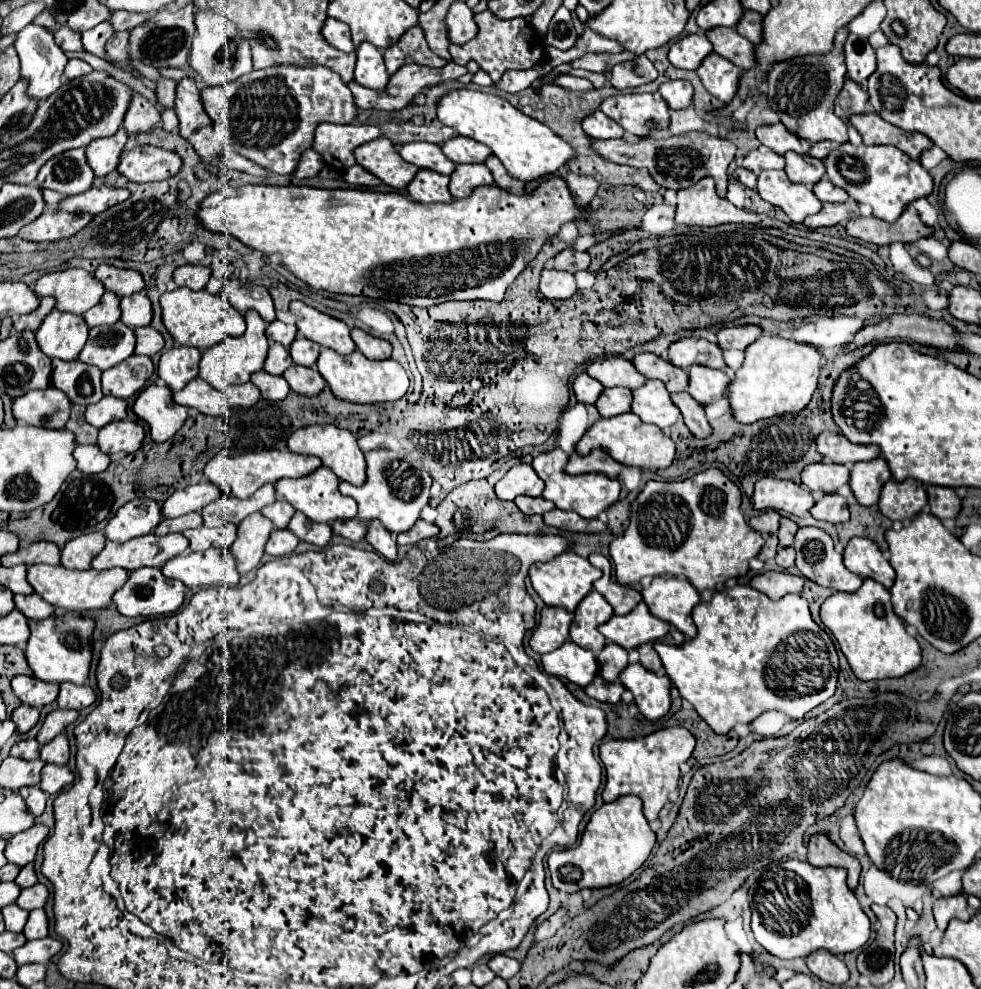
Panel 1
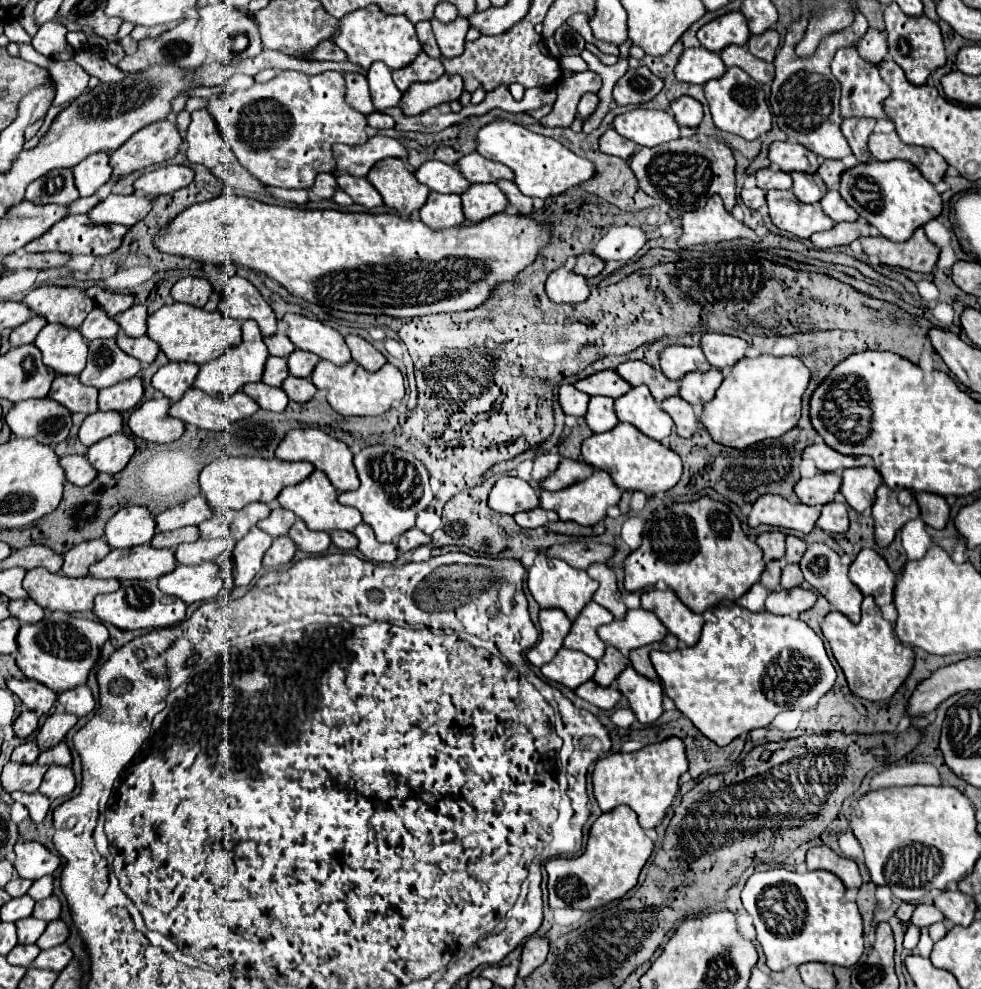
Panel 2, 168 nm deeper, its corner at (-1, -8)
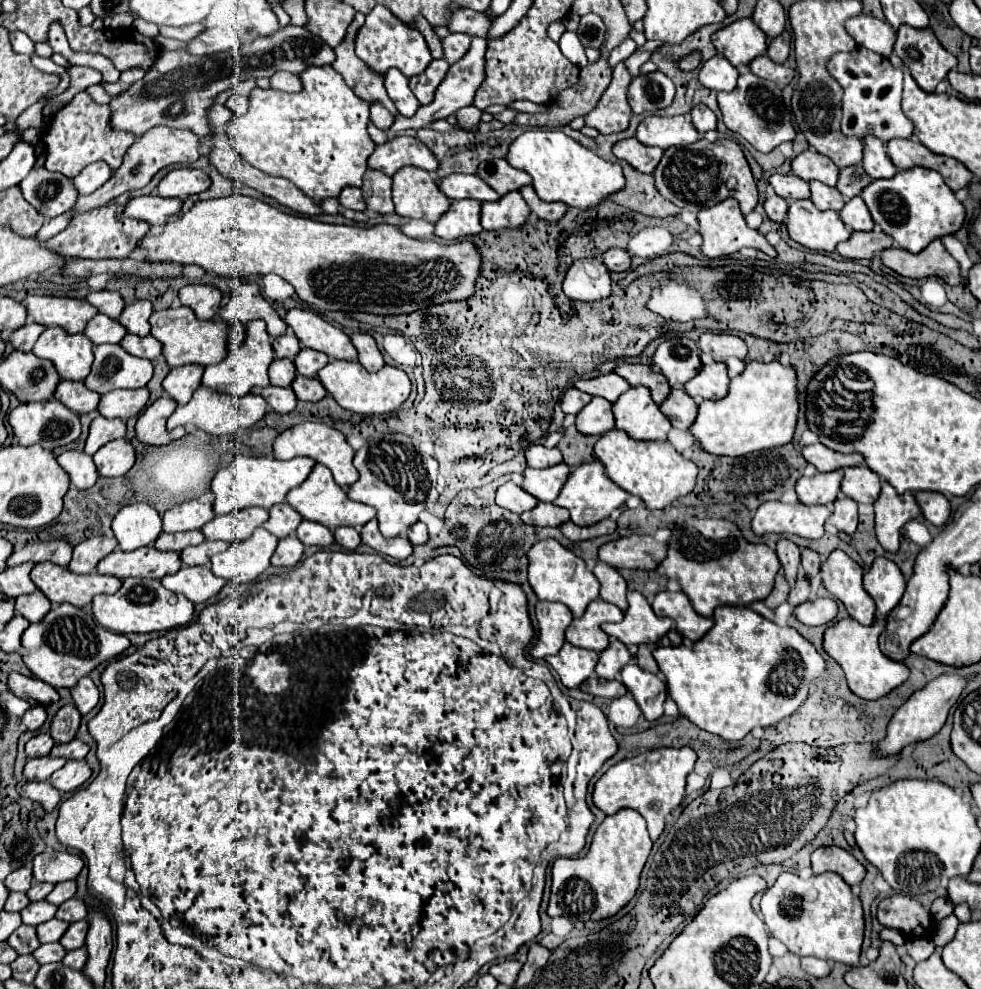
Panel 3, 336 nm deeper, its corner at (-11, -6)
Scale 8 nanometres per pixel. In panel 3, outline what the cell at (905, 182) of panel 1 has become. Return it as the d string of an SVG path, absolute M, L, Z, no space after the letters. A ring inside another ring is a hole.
M915 166L913 170L899 170L893 178L871 180L871 184L861 192L861 198L865 200L873 222L879 224L881 230L887 232L897 246L909 252L919 252L931 240L953 234L961 228L965 218L963 204L955 198L949 186L945 186L941 174L921 166Z

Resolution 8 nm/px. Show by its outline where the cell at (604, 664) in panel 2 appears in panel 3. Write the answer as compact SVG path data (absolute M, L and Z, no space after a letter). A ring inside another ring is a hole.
M611 640L611 644L601 652L599 664L597 664L597 676L605 680L619 678L619 672L623 666L627 666L631 660L631 652L623 642Z

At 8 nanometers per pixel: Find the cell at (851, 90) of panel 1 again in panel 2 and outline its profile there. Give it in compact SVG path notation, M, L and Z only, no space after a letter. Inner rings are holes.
M843 120L841 124L841 132L847 138L857 162L869 162L871 154L867 150L867 140L869 134L873 132L875 122L873 120Z

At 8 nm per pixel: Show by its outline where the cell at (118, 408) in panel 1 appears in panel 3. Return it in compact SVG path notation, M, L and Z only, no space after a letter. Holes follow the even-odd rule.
M97 416L91 422L91 430L89 430L89 438L85 442L85 452L87 454L95 454L101 446L105 446L111 440L123 438L125 436L125 422L121 418L103 418Z

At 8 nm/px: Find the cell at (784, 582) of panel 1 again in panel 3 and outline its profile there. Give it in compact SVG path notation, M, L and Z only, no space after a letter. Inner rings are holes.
M815 598L809 602L801 602L801 606L793 608L793 616L807 624L807 626L819 626L827 624L837 614L837 602L831 598Z

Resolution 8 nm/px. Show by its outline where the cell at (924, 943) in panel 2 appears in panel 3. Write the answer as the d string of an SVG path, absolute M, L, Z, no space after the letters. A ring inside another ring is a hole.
M935 898L933 904L931 904L935 924L939 924L943 918L947 918L953 912L953 908L955 908L955 904L949 898Z

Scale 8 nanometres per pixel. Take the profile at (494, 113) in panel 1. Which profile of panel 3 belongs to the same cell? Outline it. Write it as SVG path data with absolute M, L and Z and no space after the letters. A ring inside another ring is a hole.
M527 130L519 134L509 144L505 160L515 168L525 170L533 178L533 188L545 202L561 200L575 208L591 208L599 204L601 198L625 186L619 164L599 158L597 154L557 130Z

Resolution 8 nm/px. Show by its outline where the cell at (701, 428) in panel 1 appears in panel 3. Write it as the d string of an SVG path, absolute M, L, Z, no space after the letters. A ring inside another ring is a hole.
M673 388L661 404L661 412L671 420L673 428L689 430L697 416L697 404L693 398L689 398L689 394L685 394L685 390Z

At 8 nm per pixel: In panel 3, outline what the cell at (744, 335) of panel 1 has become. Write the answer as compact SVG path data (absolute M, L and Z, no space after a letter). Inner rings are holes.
M705 332L699 338L699 346L705 354L709 354L717 362L725 362L731 356L737 356L741 360L747 356L747 344L735 334Z

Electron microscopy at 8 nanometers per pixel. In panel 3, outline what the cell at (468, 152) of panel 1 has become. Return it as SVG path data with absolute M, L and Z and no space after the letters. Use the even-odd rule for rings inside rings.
M493 158L489 162L481 162L477 168L481 180L485 180L497 194L507 194L511 190L519 190L525 184L531 184L529 174L513 168L503 158Z

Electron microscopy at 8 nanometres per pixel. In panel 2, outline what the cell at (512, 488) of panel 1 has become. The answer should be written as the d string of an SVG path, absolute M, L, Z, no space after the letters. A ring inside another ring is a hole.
M503 476L489 492L489 508L501 514L527 512L539 506L539 496L525 480L515 476Z

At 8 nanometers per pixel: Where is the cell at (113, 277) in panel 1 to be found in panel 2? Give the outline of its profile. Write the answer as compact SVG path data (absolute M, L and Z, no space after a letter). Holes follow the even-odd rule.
M91 286L85 290L85 294L99 306L107 312L107 316L115 316L123 310L127 310L135 298L131 294L117 294L117 292L109 292L109 290L103 290L99 286Z

